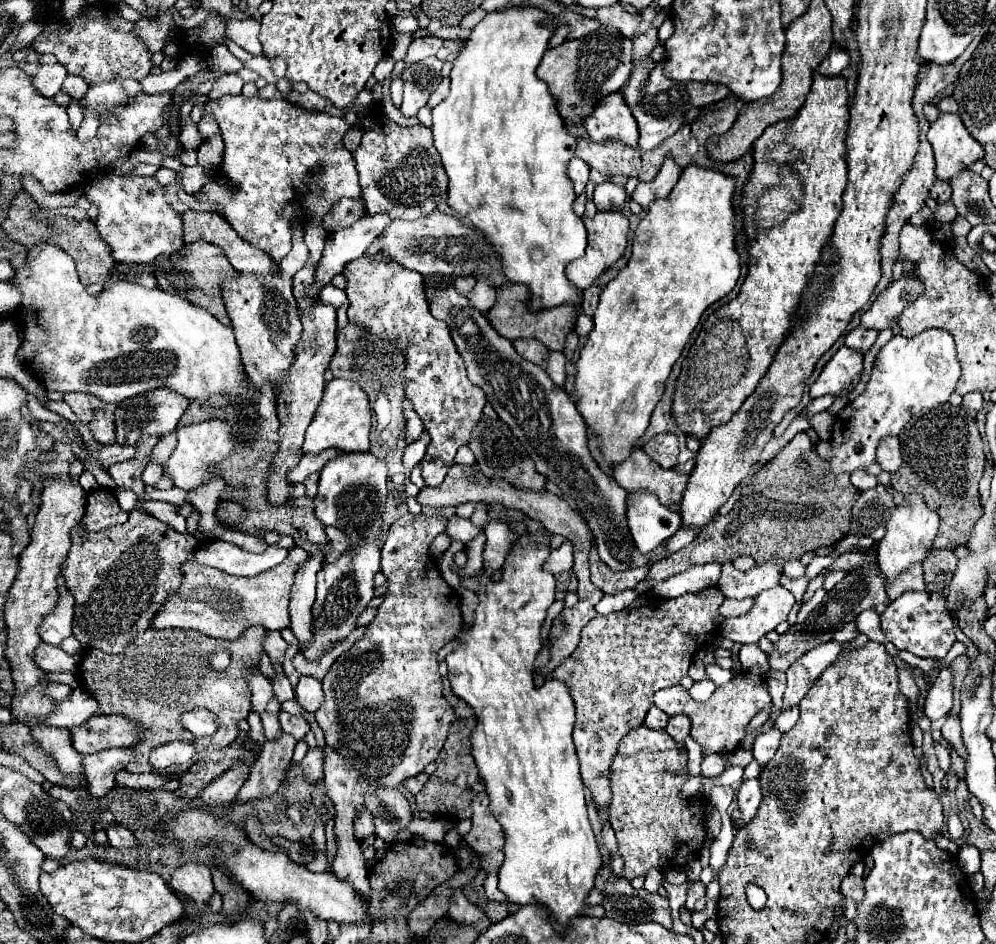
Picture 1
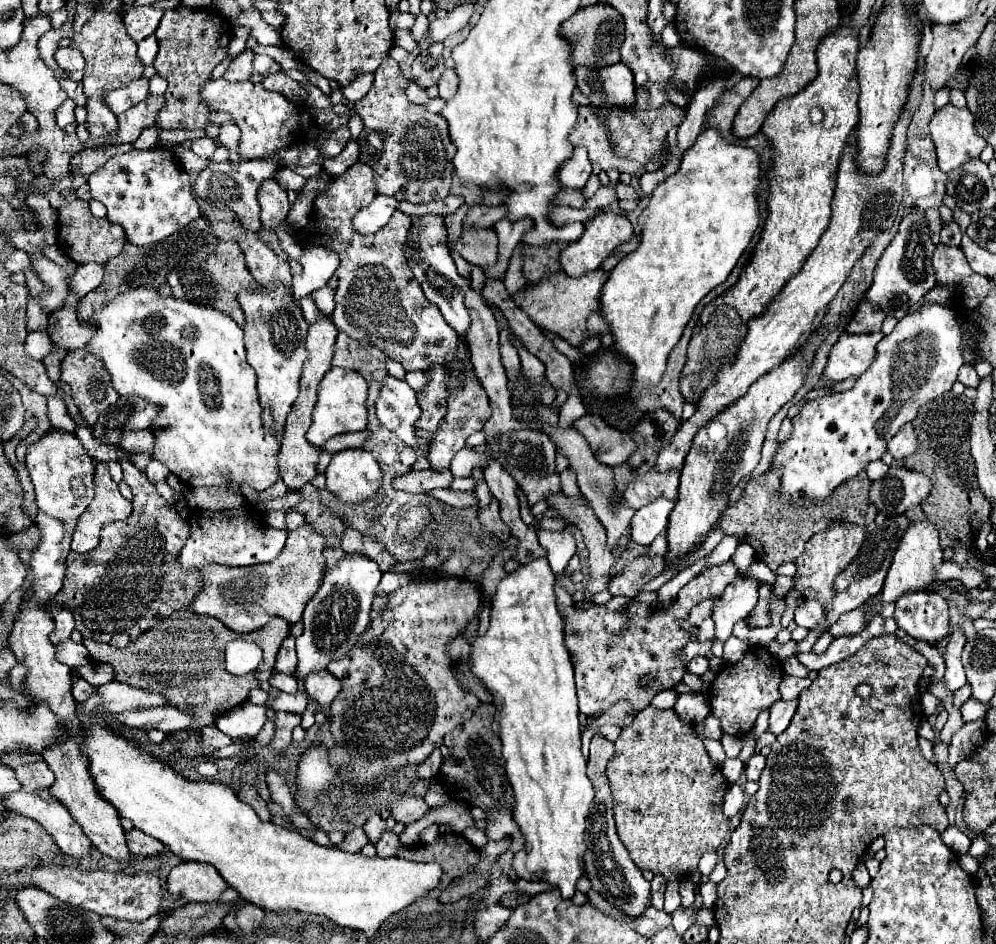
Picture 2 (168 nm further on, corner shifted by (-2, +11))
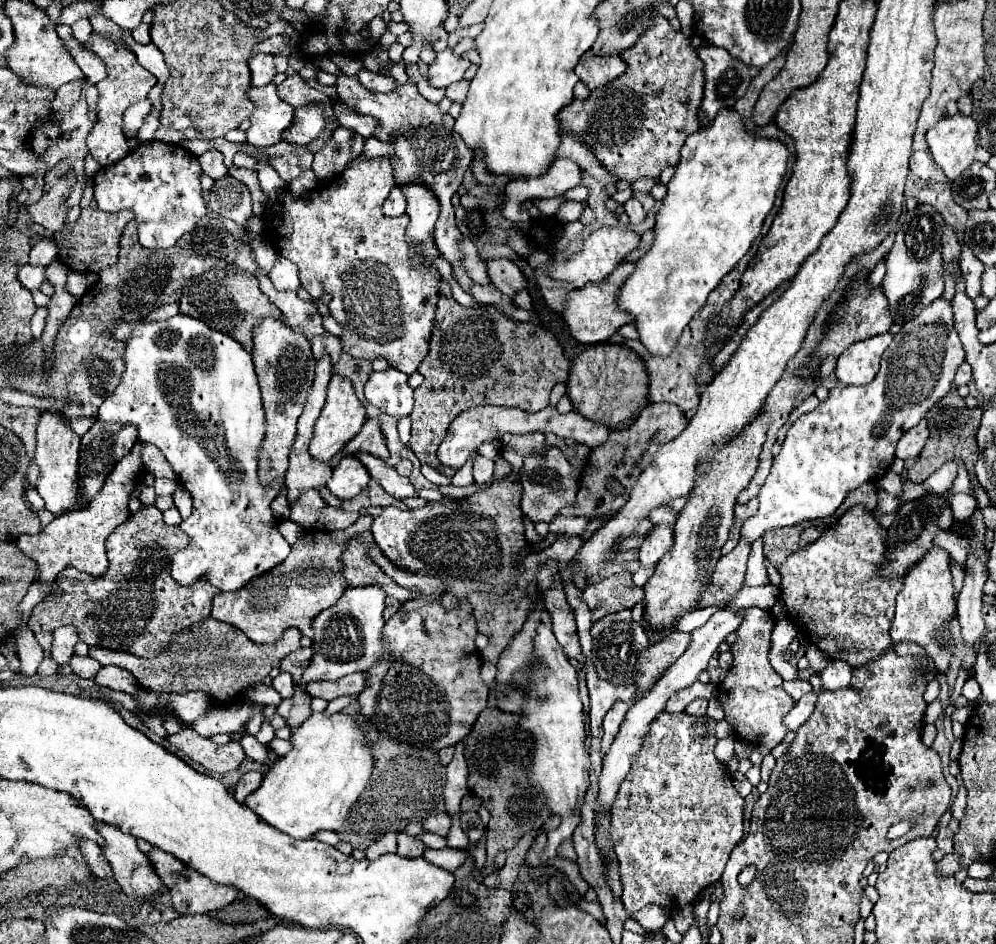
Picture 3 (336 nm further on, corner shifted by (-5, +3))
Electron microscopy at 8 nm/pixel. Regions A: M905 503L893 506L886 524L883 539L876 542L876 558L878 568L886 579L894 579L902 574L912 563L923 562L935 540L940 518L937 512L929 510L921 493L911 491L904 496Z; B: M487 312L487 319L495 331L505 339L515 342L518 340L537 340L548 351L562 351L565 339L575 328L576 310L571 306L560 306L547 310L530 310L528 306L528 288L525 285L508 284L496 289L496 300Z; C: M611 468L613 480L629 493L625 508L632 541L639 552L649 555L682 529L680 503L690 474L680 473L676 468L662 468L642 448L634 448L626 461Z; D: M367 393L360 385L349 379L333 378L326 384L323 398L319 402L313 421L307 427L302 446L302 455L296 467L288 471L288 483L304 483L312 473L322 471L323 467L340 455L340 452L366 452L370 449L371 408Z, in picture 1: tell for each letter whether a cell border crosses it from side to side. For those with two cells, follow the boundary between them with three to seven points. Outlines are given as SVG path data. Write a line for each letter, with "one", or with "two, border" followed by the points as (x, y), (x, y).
A: one
B: one
C: two, border (629, 493), (637, 488), (646, 489), (652, 492), (664, 506), (679, 512)
D: two, border (339, 452), (331, 447), (319, 452), (304, 454)

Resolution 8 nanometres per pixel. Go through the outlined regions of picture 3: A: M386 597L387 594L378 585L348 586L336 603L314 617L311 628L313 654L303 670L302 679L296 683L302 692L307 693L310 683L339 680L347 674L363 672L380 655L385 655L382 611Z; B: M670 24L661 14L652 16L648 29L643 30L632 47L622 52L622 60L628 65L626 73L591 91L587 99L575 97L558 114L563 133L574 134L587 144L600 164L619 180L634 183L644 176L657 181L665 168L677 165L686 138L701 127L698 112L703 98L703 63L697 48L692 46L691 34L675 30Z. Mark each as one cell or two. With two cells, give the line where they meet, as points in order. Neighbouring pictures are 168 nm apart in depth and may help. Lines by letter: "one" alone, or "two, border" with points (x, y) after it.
A: one
B: one

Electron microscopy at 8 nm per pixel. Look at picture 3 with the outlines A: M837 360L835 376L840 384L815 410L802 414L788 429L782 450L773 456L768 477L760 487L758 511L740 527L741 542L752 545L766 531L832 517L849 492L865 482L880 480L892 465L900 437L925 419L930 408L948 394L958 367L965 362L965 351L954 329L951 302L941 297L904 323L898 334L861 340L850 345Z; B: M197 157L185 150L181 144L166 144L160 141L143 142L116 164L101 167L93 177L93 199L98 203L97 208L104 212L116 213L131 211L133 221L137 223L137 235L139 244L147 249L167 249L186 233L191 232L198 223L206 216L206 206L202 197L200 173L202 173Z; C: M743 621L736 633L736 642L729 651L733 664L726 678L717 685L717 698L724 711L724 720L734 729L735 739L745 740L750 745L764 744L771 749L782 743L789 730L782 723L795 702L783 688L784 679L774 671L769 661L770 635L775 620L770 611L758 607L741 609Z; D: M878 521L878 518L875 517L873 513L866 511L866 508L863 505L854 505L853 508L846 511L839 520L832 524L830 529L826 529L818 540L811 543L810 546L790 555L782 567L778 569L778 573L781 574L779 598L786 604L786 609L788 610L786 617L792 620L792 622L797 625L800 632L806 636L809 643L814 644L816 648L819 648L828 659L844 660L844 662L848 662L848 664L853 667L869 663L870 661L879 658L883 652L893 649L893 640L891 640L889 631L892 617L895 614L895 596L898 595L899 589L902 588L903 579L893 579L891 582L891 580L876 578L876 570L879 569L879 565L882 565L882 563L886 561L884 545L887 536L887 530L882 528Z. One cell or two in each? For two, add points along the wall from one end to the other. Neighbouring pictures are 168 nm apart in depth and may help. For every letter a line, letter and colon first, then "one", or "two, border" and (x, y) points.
A: two, border (893, 335), (891, 342), (881, 354), (875, 376), (868, 383), (840, 384)
B: one
C: one
D: one

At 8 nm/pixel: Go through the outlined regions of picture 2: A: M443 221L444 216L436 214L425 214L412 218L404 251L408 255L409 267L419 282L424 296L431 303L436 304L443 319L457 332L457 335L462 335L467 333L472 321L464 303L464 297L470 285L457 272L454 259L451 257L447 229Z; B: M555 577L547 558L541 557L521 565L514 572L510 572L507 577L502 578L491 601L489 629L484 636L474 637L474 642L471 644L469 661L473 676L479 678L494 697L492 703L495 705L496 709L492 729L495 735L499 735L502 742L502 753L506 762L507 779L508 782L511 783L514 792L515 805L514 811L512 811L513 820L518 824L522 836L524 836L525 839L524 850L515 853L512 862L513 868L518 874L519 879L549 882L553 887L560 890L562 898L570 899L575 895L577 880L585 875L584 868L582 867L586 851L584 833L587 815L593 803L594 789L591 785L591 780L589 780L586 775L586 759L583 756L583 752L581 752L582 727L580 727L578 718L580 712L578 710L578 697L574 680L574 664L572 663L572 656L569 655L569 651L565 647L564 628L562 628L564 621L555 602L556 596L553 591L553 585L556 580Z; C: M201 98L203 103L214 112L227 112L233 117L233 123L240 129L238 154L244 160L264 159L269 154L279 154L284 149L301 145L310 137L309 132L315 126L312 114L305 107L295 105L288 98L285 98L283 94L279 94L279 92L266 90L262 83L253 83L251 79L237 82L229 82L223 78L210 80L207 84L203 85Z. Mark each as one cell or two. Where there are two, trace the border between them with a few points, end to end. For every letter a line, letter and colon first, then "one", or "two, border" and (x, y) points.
A: one
B: one
C: one

